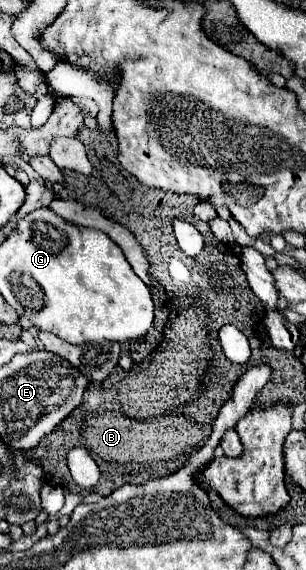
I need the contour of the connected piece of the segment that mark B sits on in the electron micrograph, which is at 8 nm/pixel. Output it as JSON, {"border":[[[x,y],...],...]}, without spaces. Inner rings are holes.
{"border":[[[83,127],[79,139],[83,141],[89,153],[89,161],[93,163],[93,173],[87,177],[77,175],[77,179],[67,179],[65,187],[55,185],[53,191],[61,199],[75,199],[89,207],[97,207],[107,219],[127,227],[135,235],[135,239],[145,247],[145,255],[151,267],[151,277],[165,289],[169,301],[167,305],[169,319],[161,329],[161,339],[157,341],[155,349],[151,349],[149,353],[139,351],[139,361],[133,363],[133,367],[127,373],[123,373],[123,379],[115,379],[115,385],[89,383],[81,407],[75,409],[67,419],[63,419],[49,435],[45,435],[35,449],[27,451],[27,459],[43,467],[47,483],[61,485],[63,489],[69,489],[71,493],[85,497],[87,493],[91,493],[91,489],[81,489],[77,483],[69,483],[69,469],[67,469],[67,453],[71,451],[71,447],[85,447],[101,469],[101,479],[93,487],[93,491],[105,497],[125,483],[143,483],[149,479],[175,473],[181,465],[189,461],[191,453],[195,453],[197,449],[203,447],[203,443],[207,443],[213,421],[219,415],[219,409],[223,407],[225,399],[231,399],[231,391],[239,381],[239,375],[243,375],[245,371],[245,367],[235,367],[225,357],[219,359],[221,345],[217,331],[221,329],[221,325],[233,323],[235,327],[247,333],[247,319],[251,319],[251,311],[255,311],[255,303],[261,301],[251,291],[245,273],[241,271],[239,257],[227,245],[219,243],[213,237],[207,223],[203,223],[193,215],[193,207],[199,203],[195,195],[165,193],[161,189],[145,187],[143,183],[139,183],[123,165],[119,165],[119,159],[115,155],[115,135],[107,139],[97,131],[89,131],[87,127]],[[175,219],[183,219],[191,223],[197,231],[201,231],[205,247],[197,257],[187,257],[179,249],[173,235]]]}

